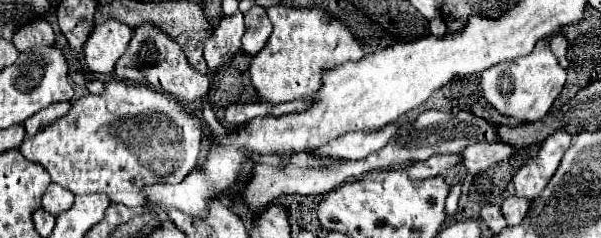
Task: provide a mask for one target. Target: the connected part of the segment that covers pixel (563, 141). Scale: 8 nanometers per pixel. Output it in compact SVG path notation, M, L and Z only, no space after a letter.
M556 131L550 137L546 137L538 153L530 157L514 175L512 179L514 195L528 197L530 201L536 199L544 191L552 175L556 173L562 155L570 145L572 145L572 135L566 131Z

